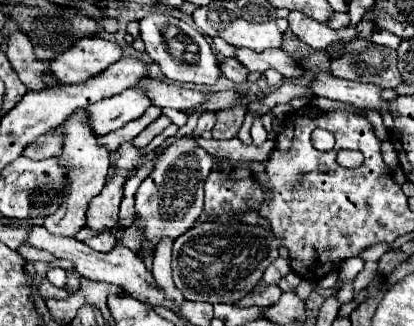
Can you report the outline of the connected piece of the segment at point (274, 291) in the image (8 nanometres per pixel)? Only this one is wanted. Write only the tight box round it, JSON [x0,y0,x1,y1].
[234,282,282,308]

